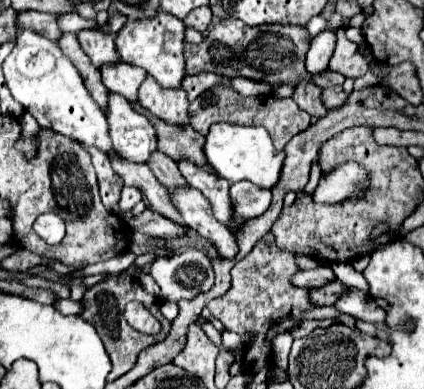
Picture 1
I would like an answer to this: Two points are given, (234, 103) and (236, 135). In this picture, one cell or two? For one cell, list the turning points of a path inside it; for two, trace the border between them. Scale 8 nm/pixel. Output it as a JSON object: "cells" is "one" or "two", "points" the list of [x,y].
{"cells":"two","points":[[206,137],[210,128],[217,123],[263,126],[272,137],[274,146],[278,150],[283,150]]}

